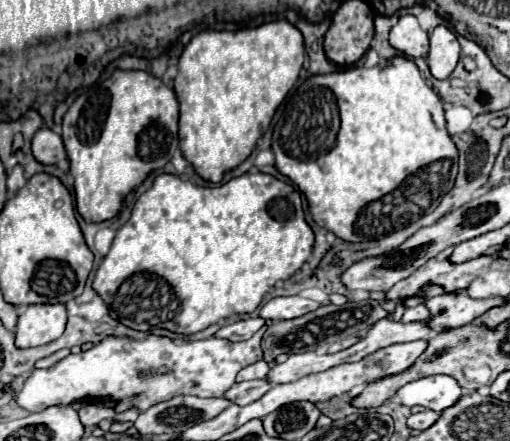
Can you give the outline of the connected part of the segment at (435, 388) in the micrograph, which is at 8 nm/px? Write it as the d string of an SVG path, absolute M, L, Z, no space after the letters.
M428 376L414 382L404 384L396 390L394 398L400 400L400 404L412 408L416 404L430 408L434 412L440 412L452 402L456 402L462 396L462 388L452 376Z

